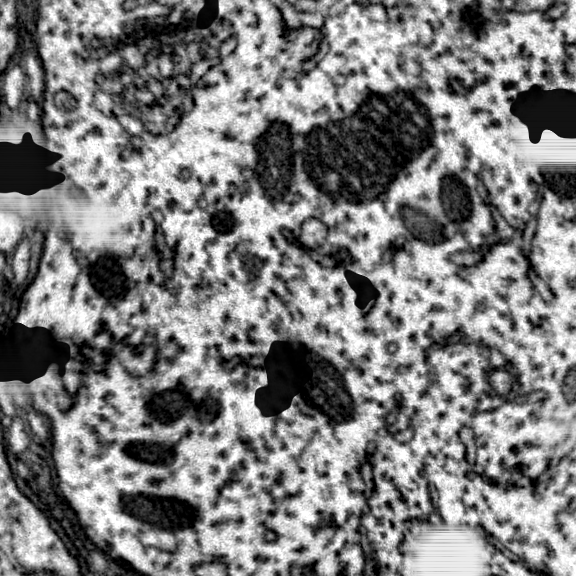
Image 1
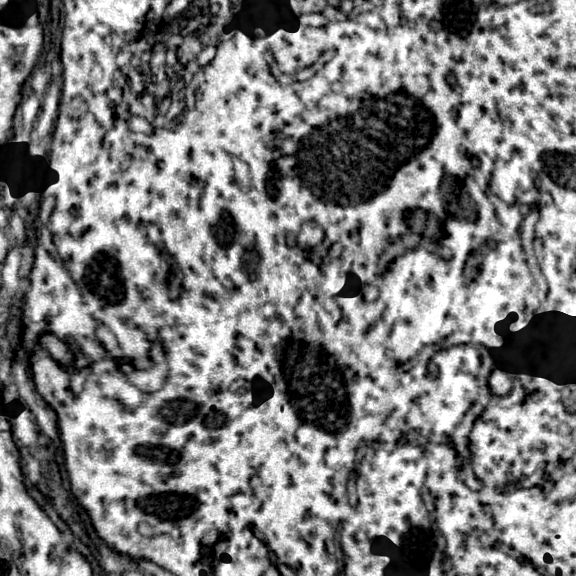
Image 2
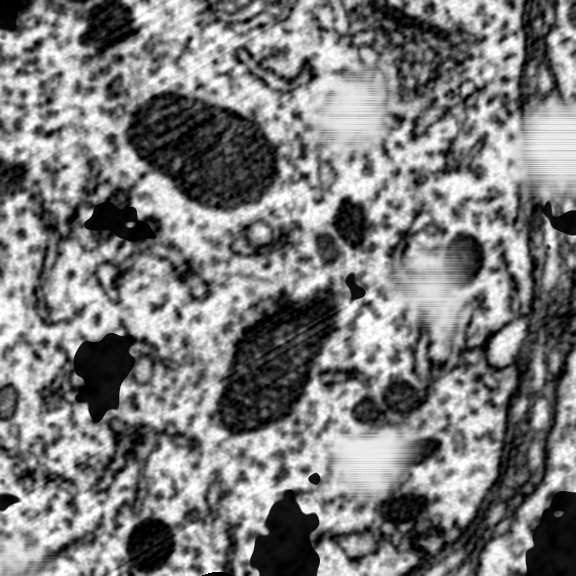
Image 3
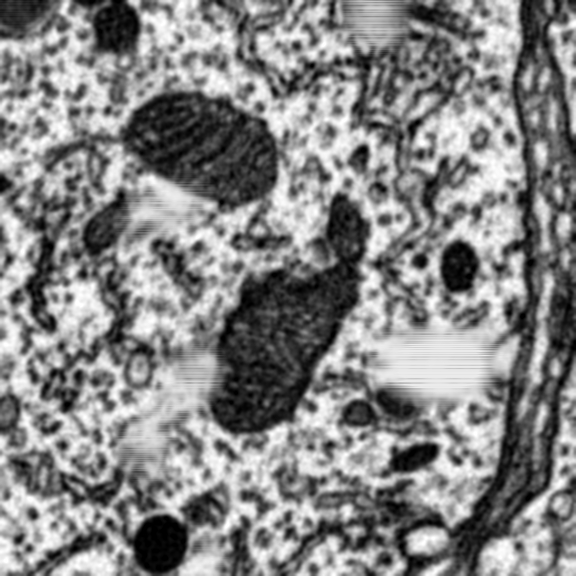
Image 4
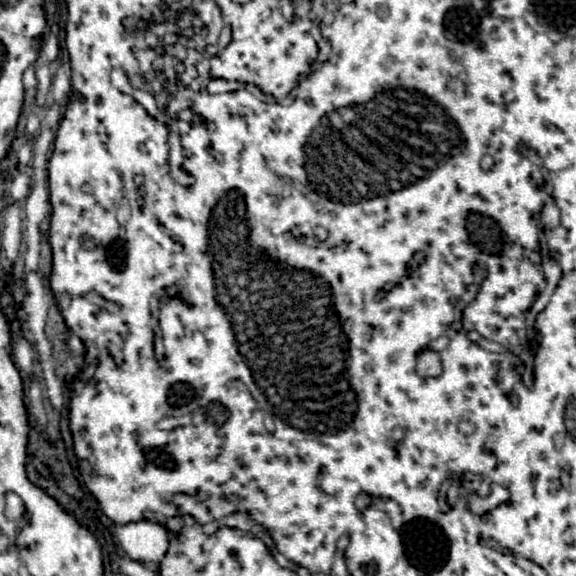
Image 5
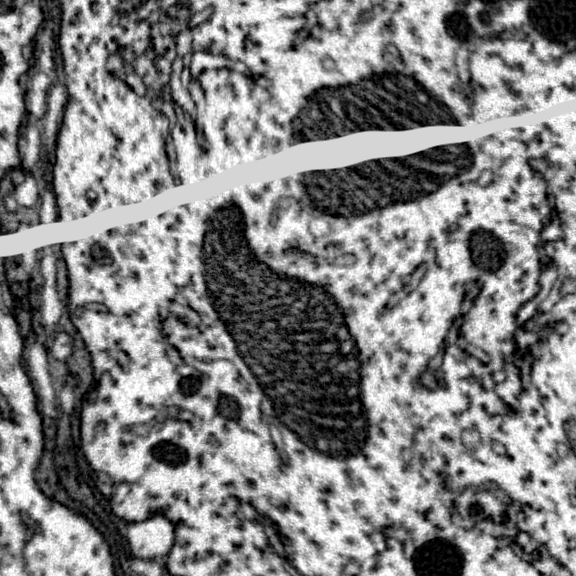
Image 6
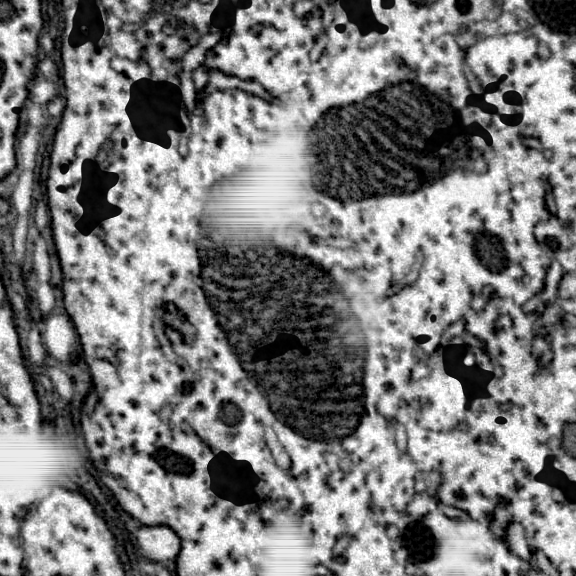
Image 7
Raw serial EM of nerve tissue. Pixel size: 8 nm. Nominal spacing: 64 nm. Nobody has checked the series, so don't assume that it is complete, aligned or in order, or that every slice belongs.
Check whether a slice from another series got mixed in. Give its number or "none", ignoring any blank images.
none

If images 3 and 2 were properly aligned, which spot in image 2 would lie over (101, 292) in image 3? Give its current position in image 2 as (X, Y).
(478, 291)

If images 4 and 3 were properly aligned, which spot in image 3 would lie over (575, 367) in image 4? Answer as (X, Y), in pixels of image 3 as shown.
(571, 357)

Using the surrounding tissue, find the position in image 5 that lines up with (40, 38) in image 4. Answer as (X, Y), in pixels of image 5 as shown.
(539, 35)

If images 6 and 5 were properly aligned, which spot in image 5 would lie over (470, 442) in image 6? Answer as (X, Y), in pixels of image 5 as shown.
(464, 430)

